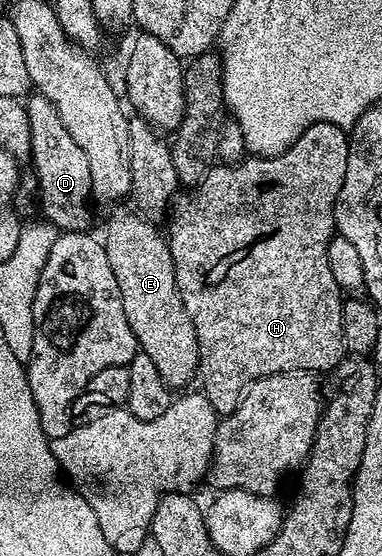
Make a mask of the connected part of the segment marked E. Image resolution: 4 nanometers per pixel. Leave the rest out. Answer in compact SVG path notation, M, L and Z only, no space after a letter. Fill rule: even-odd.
M128 207L115 208L115 211L108 219L105 233L102 233L102 240L105 245L105 253L108 261L111 262L112 273L116 273L116 285L120 285L120 301L124 301L124 317L128 321L128 325L132 329L132 333L136 337L141 354L152 357L152 362L156 364L156 369L160 369L160 377L164 377L167 387L171 389L186 389L191 386L190 382L195 382L198 373L198 342L196 341L196 329L192 325L192 317L188 317L188 313L184 309L184 301L178 292L176 285L176 269L175 263L172 261L172 255L167 238L155 228L157 227L151 220L140 214L137 210Z

